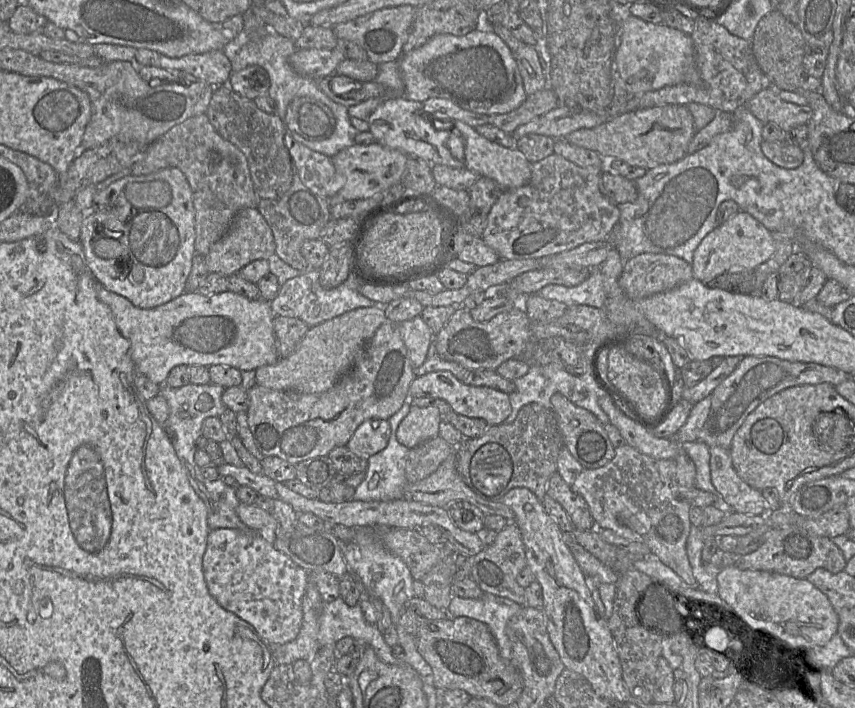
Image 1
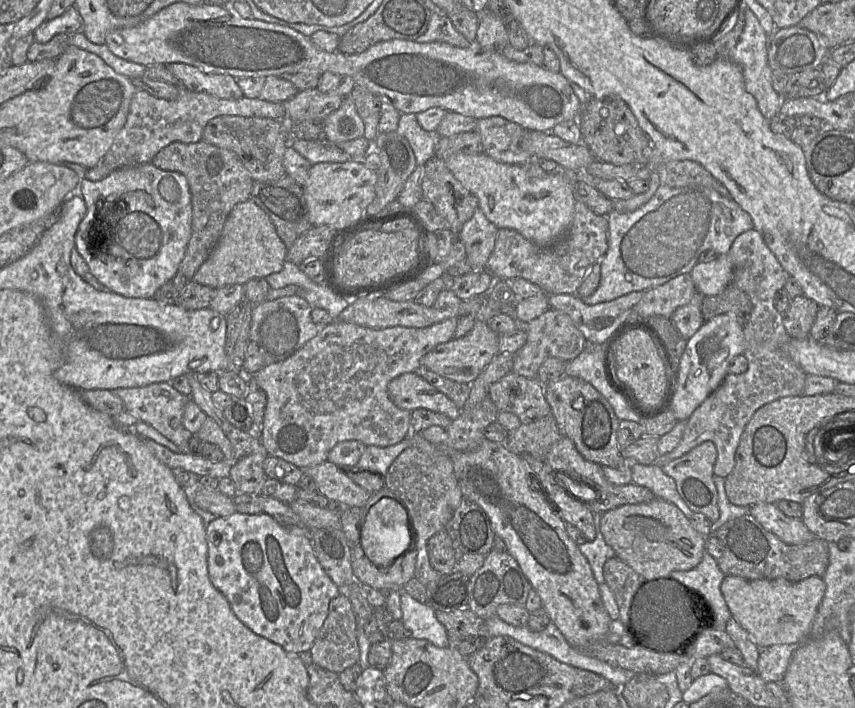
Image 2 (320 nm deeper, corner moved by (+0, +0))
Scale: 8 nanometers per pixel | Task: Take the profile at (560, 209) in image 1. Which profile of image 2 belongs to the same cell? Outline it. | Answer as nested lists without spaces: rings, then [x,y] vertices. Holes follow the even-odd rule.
[[[576,201],[571,226],[564,238],[550,248],[537,246],[516,230],[500,228],[486,270],[495,280],[526,279],[548,295],[576,294],[591,268],[603,260],[607,251],[607,216],[598,215],[583,202]]]

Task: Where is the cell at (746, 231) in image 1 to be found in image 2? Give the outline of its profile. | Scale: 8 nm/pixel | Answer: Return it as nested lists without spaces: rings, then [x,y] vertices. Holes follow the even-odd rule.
[[[728,254],[718,255],[709,262],[697,263],[690,274],[701,295],[715,296],[732,283],[733,265]]]

